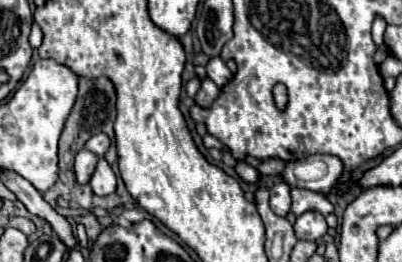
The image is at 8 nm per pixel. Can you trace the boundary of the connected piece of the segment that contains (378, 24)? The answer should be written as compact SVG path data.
M376 17L376 21L372 23L372 39L374 39L374 43L376 43L378 47L384 43L384 41L382 41L384 29L386 29L386 21L384 21L382 17Z

